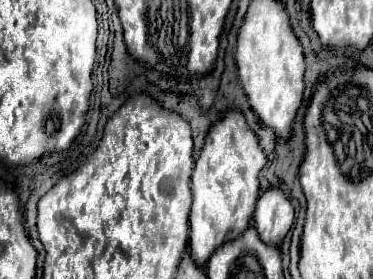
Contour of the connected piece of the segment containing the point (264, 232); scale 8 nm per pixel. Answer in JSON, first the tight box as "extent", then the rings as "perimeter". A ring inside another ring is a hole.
{"extent":[254,188,294,244],"perimeter":[[[268,188],[258,196],[254,210],[254,226],[258,236],[268,244],[280,244],[294,222],[294,208],[290,200],[278,190]]]}

